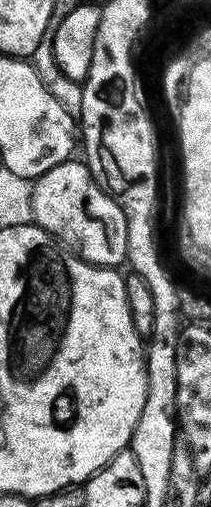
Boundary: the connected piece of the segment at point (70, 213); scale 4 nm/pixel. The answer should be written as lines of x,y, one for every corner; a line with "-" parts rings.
76,159
62,161
57,167
45,171
34,182
31,191
31,215
34,224
40,225
45,232
58,239
75,256
83,258
91,265
119,267
127,259
127,224
121,207
109,194
100,189
88,166

